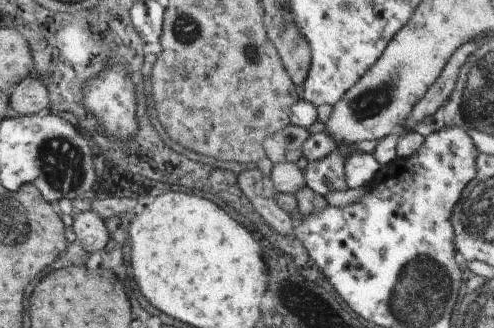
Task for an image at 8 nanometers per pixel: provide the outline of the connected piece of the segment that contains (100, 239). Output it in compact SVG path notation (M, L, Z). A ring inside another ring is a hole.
M91 210L74 215L73 228L77 242L84 250L91 253L105 248L111 237L105 221Z

